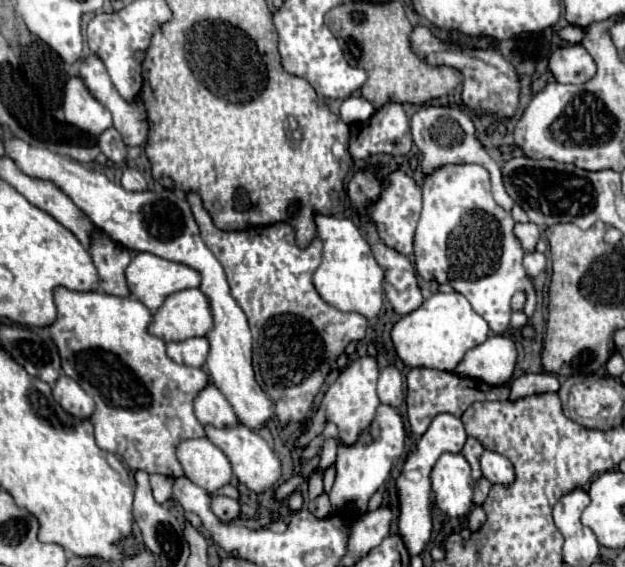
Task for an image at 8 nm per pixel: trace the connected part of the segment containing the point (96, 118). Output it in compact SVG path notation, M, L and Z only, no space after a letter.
M73 75L67 79L63 111L65 111L67 123L91 135L99 135L113 125L109 109L91 95L91 91L85 87L79 75Z

